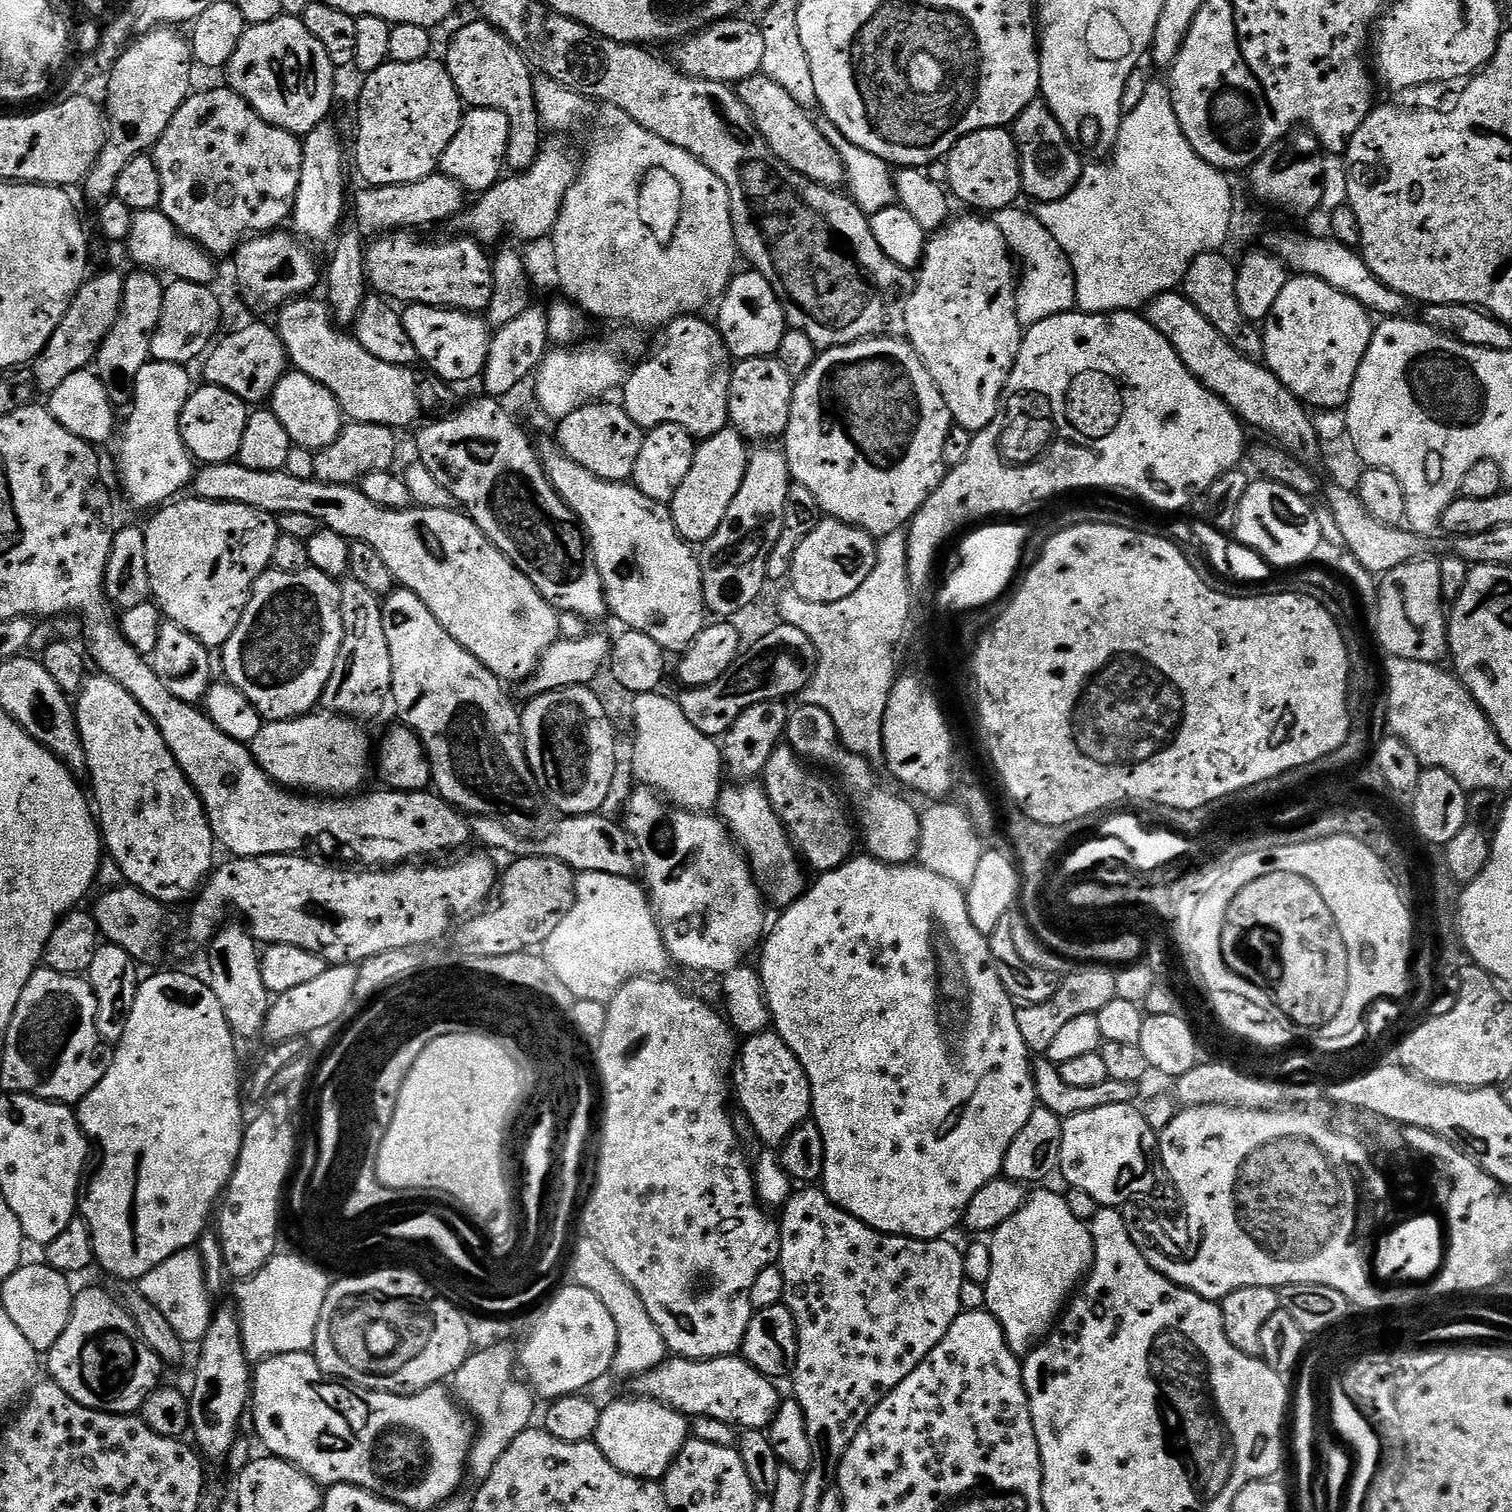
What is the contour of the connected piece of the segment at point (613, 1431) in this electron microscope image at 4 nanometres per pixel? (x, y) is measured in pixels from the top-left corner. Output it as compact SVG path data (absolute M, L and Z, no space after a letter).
M631 1398L604 1404L594 1443L621 1474L643 1480L663 1481L676 1455L690 1438L690 1420L657 1400Z

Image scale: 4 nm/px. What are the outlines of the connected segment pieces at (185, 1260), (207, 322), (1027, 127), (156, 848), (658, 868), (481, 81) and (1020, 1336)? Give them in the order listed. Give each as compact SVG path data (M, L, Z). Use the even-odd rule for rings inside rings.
M195 1247L184 1248L178 1254L166 1258L150 1274L143 1276L138 1282L140 1292L154 1305L162 1310L170 1321L170 1326L182 1338L185 1346L199 1345L206 1338L206 1330L210 1330L210 1322L214 1311L213 1297L208 1290L204 1263ZM212 1299L212 1300L211 1300Z
M173 279L171 283L164 290L162 318L152 336L151 359L188 366L191 365L191 360L199 361L217 339L220 300L211 292L213 289L209 285L177 279Z
M1043 99L1030 102L1030 106L1026 106L1026 110L1022 110L1022 114L1018 114L1016 121L1010 125L1010 131L1020 156L1020 187L1023 195L1029 196L1036 204L1049 204L1066 198L1066 194L1070 194L1080 180L1082 157L1068 141L1062 126L1058 126L1058 118Z
M103 674L89 675L74 700L76 729L86 750L87 779L92 779L90 796L98 813L98 827L107 855L122 870L129 885L153 896L165 906L191 901L213 871L212 827L200 796L185 778L174 754L166 746L155 722L126 694L118 682Z
M640 786L637 789L624 808L622 824L638 852L640 847L644 855L642 884L648 893L669 957L675 963L677 960L682 967L693 968L696 972L723 974L741 967L747 961L744 959L751 954L752 947L756 943L757 947L765 935L766 901L736 841L732 839L724 821L715 815L687 812L685 808L677 808L661 798L651 788Z
M479 23L457 30L456 37L448 44L446 67L454 86L471 107L489 108L506 114L510 122L506 164L513 173L519 174L534 166L542 147L534 72L524 55L493 24Z
M1033 1191L1022 1210L1018 1210L1014 1218L1006 1218L1006 1222L991 1233L990 1240L992 1265L988 1268L988 1282L983 1285L986 1308L1002 1326L1012 1353L1024 1358L1052 1331L1070 1297L1087 1277L1093 1258L1092 1229L1085 1221L1074 1218L1067 1199L1061 1193L1059 1196L1056 1192Z

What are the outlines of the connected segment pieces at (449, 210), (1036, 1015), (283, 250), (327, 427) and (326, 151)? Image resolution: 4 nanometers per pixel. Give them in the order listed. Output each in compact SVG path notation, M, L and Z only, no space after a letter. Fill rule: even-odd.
M433 174L409 184L395 184L381 188L364 186L361 189L356 196L354 213L357 216L358 226L365 234L421 230L420 228L426 227L427 224L440 224L443 220L452 222L466 207L464 187L454 182L454 178L443 174Z
M1080 966L1077 972L1063 977L1054 998L1041 1004L1025 1004L1017 1007L1018 1030L1022 1034L1022 1042L1026 1042L1029 1053L1047 1054L1054 1037L1062 1026L1082 1014L1096 1014L1106 1006L1106 1002L1116 999L1116 972L1108 966Z
M273 230L263 238L249 238L234 253L236 260L236 280L240 283L240 292L244 295L244 300L252 308L273 308L279 309L281 306L297 299L309 295L308 292L316 283L321 283L322 272L316 269L316 260L307 252L309 249L291 231Z
M289 370L278 382L278 386L272 391L270 397L270 410L286 426L286 434L290 434L293 445L297 448L310 448L319 450L330 446L334 438L338 438L340 431L344 429L346 417L340 408L340 403L314 378L306 374Z
M332 122L320 124L302 143L302 178L298 182L298 194L292 207L291 227L301 241L331 245L340 230L340 222L346 213L344 207L344 144L340 132Z

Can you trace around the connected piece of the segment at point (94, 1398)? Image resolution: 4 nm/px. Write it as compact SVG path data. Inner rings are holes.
M103 1287L75 1293L70 1322L46 1360L47 1375L54 1383L74 1402L99 1412L139 1413L142 1402L161 1383L161 1360L146 1346L132 1315Z

